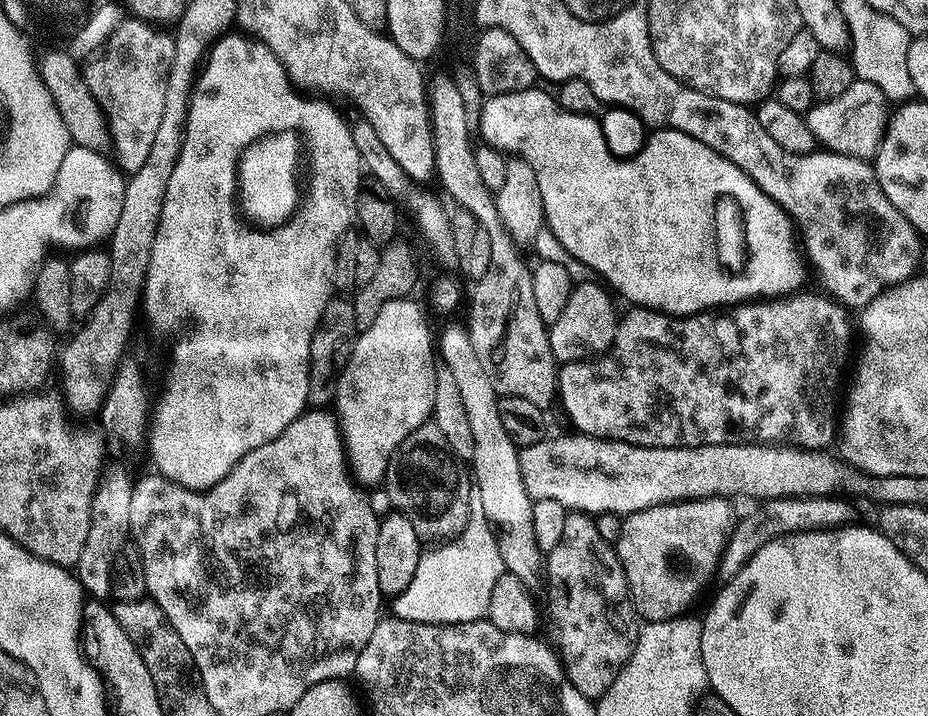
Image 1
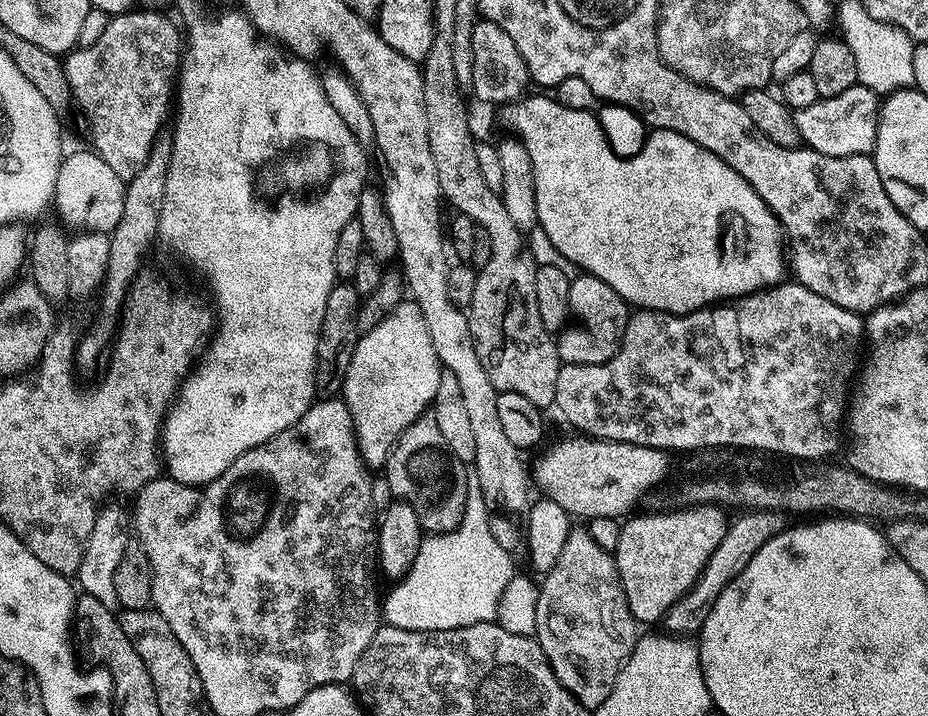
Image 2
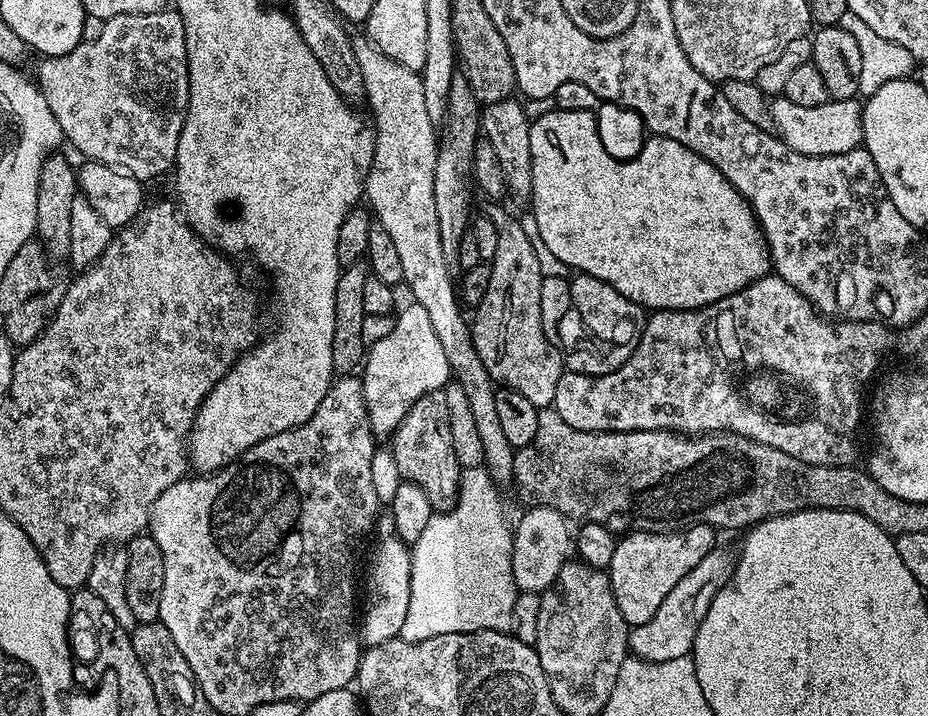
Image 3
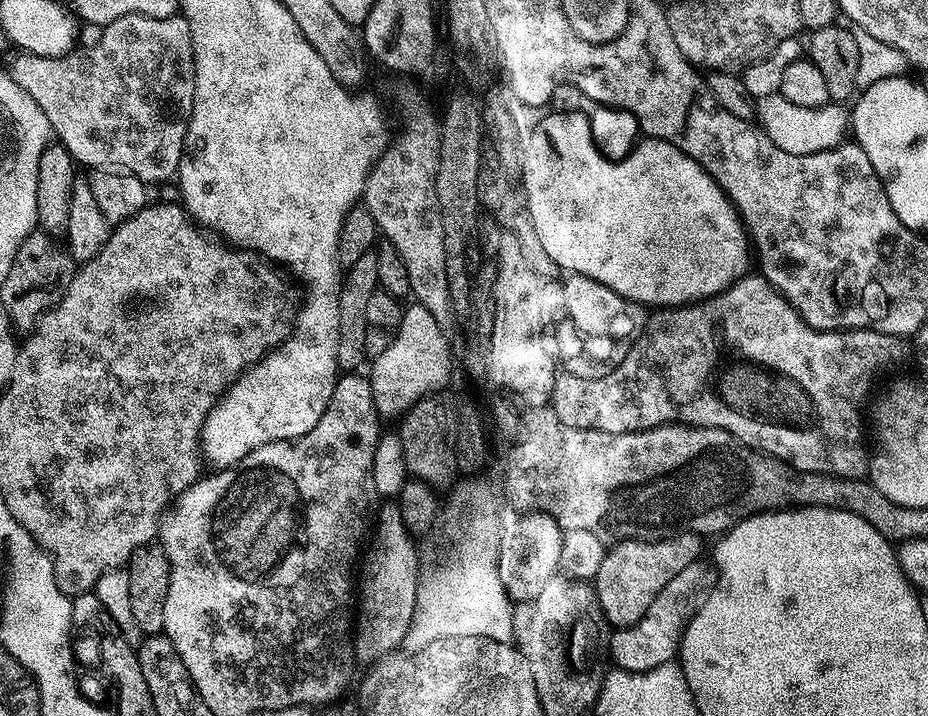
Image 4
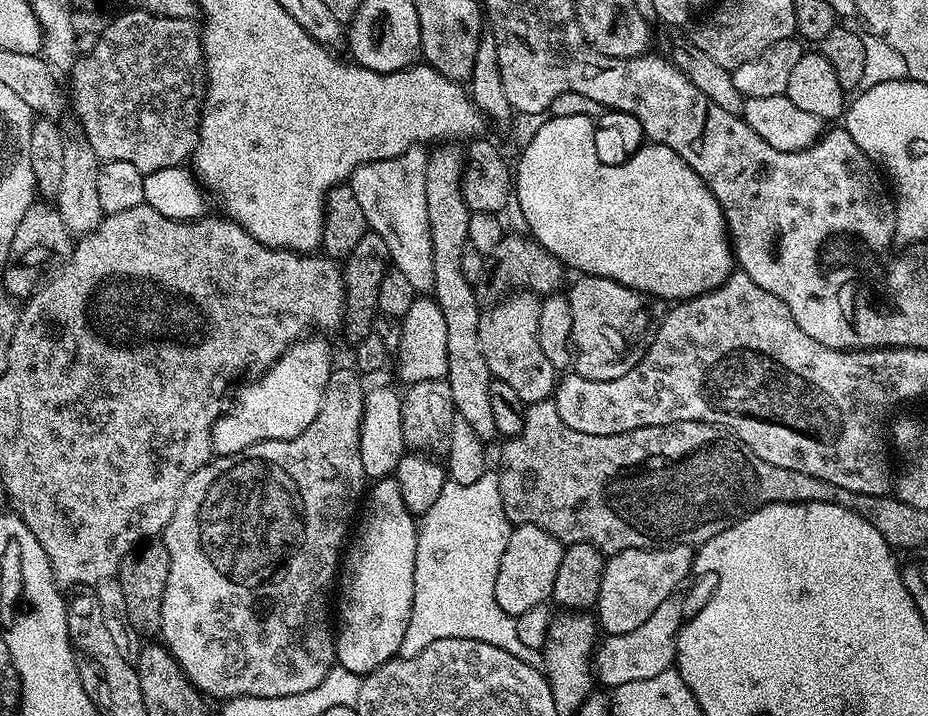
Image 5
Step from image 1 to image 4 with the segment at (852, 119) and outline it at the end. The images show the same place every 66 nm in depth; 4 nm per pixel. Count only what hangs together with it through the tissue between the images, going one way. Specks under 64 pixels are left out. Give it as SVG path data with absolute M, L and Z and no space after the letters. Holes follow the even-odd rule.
M779 94L762 96L755 101L754 116L759 127L770 138L770 142L774 142L778 150L786 150L786 154L801 156L837 148L845 143L850 132L850 112L840 102L829 102L821 108L811 108L794 106L794 102L786 102L786 98Z

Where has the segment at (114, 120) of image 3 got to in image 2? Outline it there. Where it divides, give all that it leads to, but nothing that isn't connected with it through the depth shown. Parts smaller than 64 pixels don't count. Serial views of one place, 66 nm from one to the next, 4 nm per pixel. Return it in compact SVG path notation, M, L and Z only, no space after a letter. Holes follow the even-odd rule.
M129 10L111 17L105 23L98 39L85 43L67 53L63 61L68 79L71 99L80 107L88 123L88 136L96 155L114 170L125 182L136 176L152 157L152 149L161 139L164 123L169 123L168 111L174 108L174 93L178 88L178 77L182 63L182 32L175 19L167 20L160 12L136 12Z

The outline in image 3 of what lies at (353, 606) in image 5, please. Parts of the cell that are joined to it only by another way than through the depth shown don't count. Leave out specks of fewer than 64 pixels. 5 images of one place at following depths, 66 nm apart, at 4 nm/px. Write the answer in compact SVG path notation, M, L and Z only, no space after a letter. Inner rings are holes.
M395 535L384 536L372 552L372 596L363 597L362 619L358 624L361 641L371 646L397 639L406 619L404 611L412 597L412 552Z

